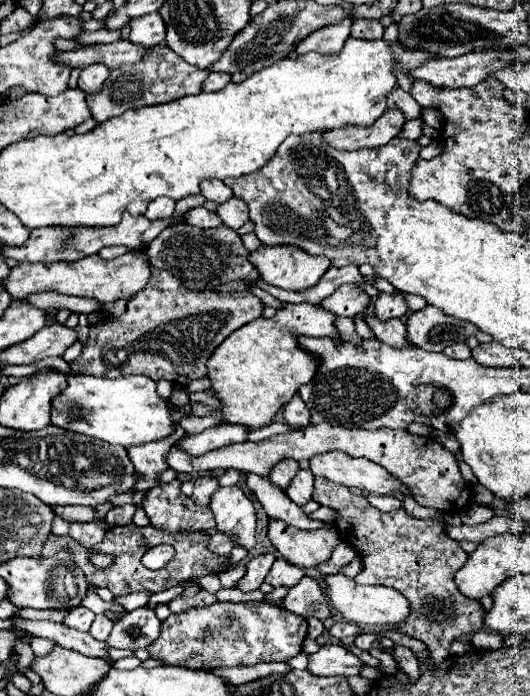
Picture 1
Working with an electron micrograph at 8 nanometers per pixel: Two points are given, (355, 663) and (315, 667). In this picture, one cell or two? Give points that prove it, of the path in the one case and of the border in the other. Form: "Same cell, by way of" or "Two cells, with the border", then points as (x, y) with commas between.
Same cell, by way of (336, 655)

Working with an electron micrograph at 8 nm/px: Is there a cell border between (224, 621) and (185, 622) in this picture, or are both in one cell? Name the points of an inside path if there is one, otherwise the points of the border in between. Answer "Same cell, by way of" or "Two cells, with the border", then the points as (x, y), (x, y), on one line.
Same cell, by way of (195, 621)

